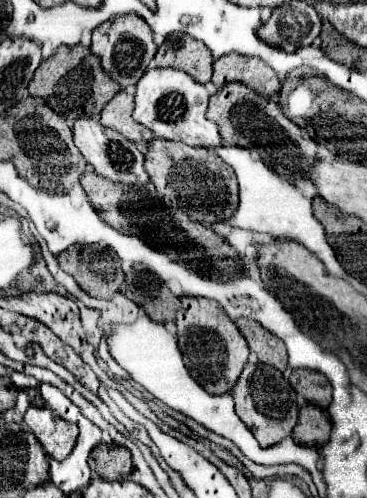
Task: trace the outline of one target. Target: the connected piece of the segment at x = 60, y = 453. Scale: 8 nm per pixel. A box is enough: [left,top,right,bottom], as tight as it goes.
[25,406,79,460]

